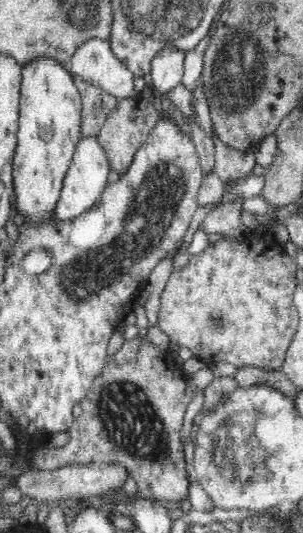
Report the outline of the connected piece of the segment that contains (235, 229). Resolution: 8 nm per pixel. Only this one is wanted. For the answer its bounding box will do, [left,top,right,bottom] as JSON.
[201,198,246,238]

